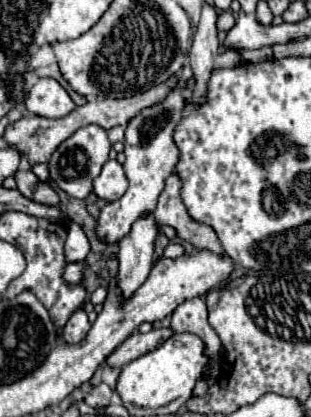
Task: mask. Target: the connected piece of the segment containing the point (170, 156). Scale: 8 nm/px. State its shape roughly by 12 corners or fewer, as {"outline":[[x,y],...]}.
{"outline":[[183,88],[125,130],[127,192],[105,204],[95,234],[117,244],[157,206],[177,164]]}

